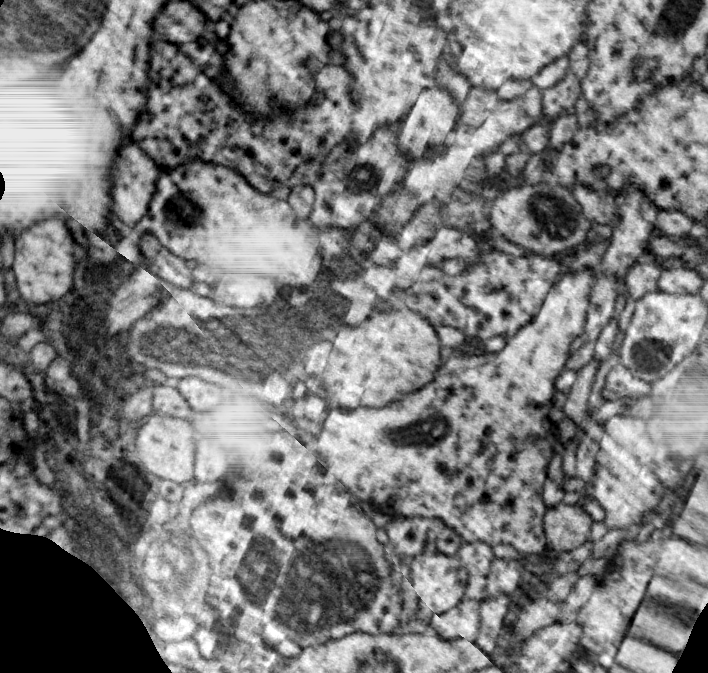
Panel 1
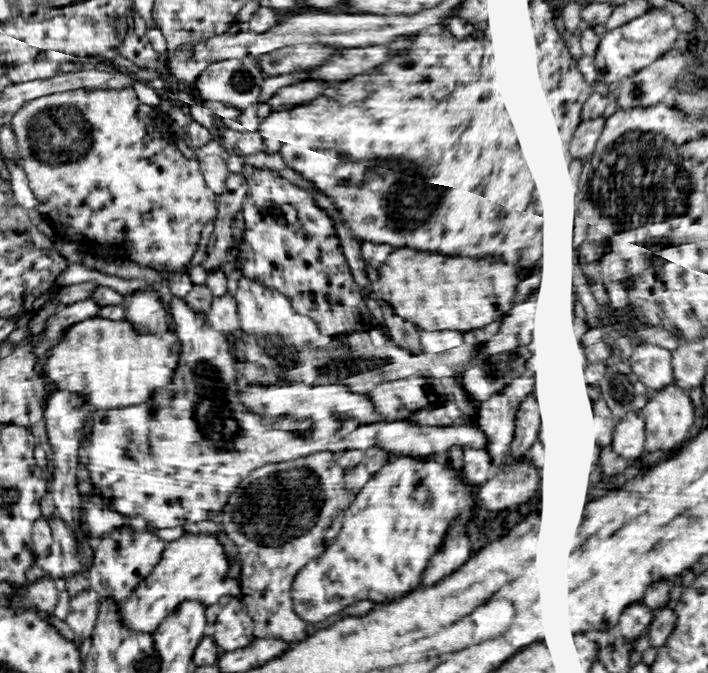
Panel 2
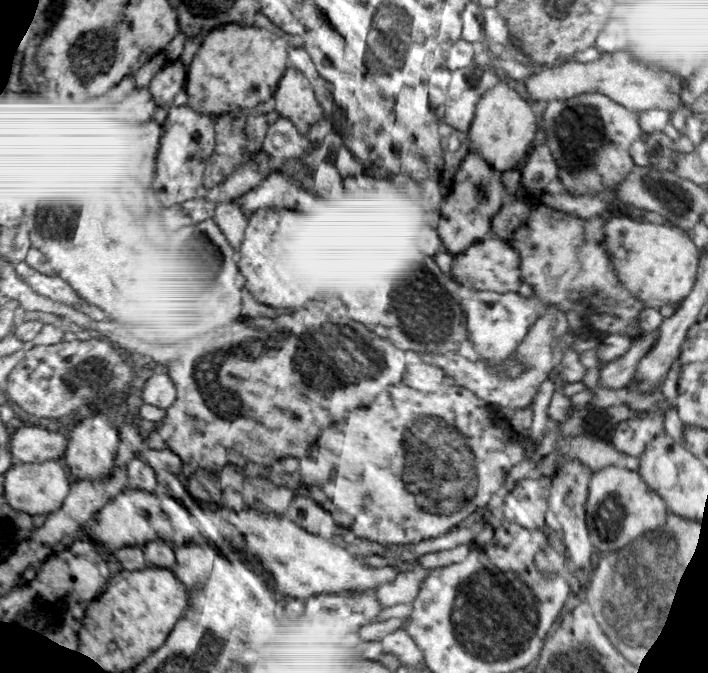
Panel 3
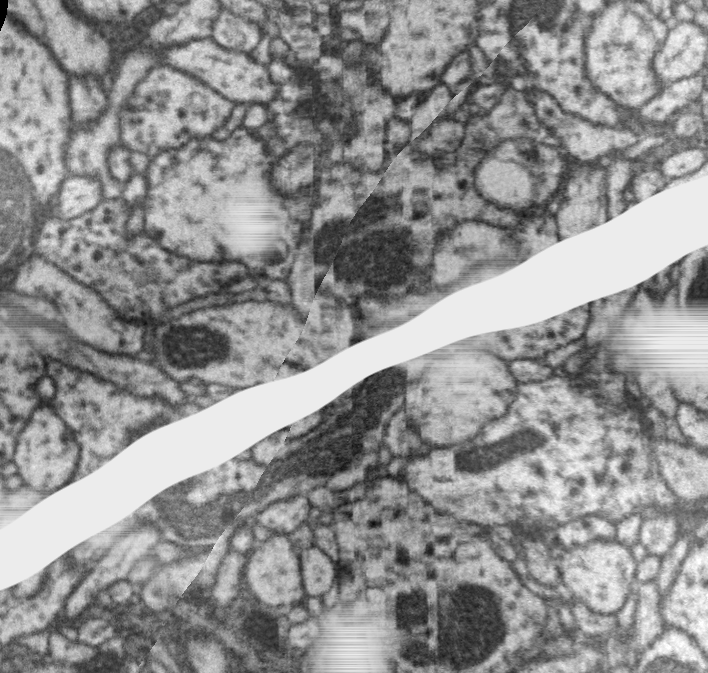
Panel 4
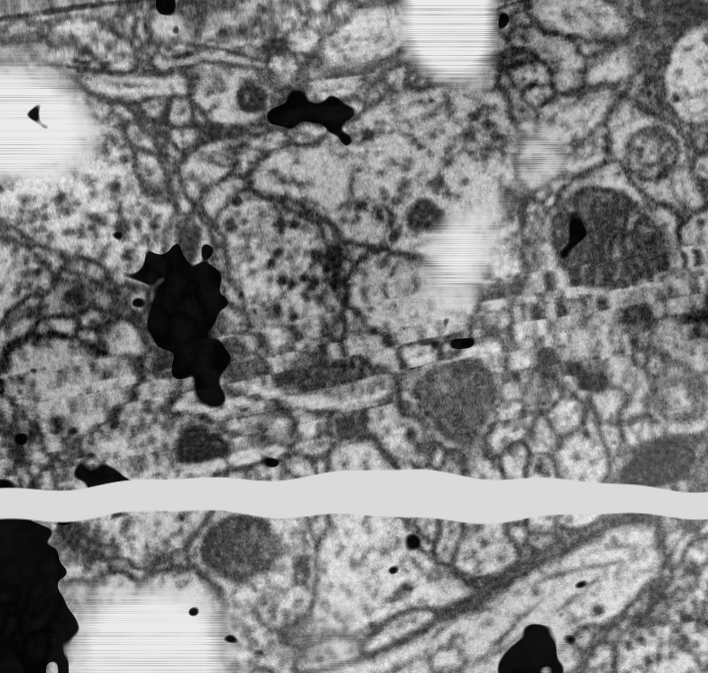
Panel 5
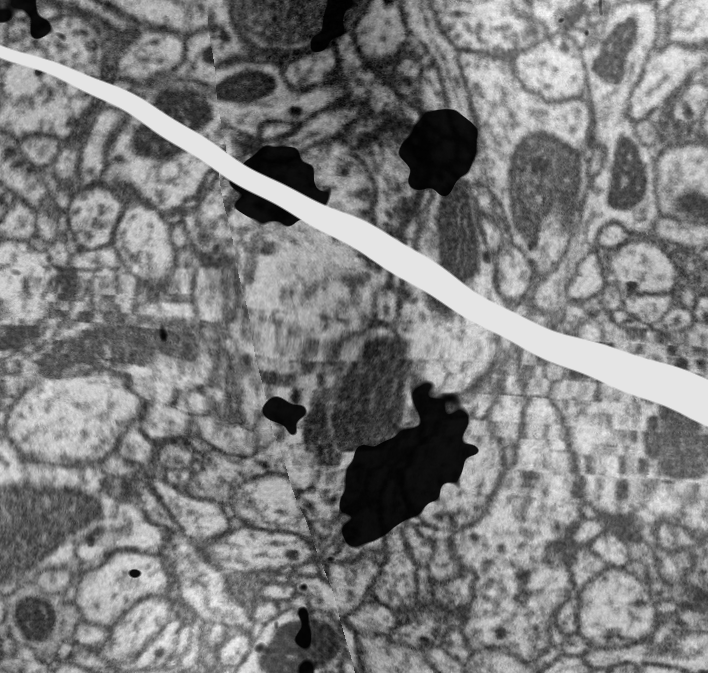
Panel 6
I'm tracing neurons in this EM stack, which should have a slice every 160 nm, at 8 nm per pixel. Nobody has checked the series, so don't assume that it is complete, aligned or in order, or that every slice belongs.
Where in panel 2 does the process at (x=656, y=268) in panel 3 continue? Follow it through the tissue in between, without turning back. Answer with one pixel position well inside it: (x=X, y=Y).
(x=536, y=672)

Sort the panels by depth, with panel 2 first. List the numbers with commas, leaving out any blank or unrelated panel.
2, 5, 1, 4, 6, 3

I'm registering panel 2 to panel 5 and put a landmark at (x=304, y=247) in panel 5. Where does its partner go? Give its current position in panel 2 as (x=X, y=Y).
(x=326, y=237)

